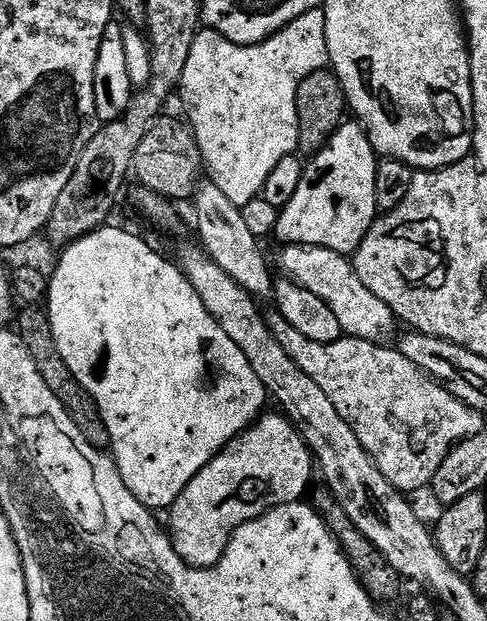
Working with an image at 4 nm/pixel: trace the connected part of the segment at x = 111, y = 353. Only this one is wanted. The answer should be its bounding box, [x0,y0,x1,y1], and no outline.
[46,228,270,510]

